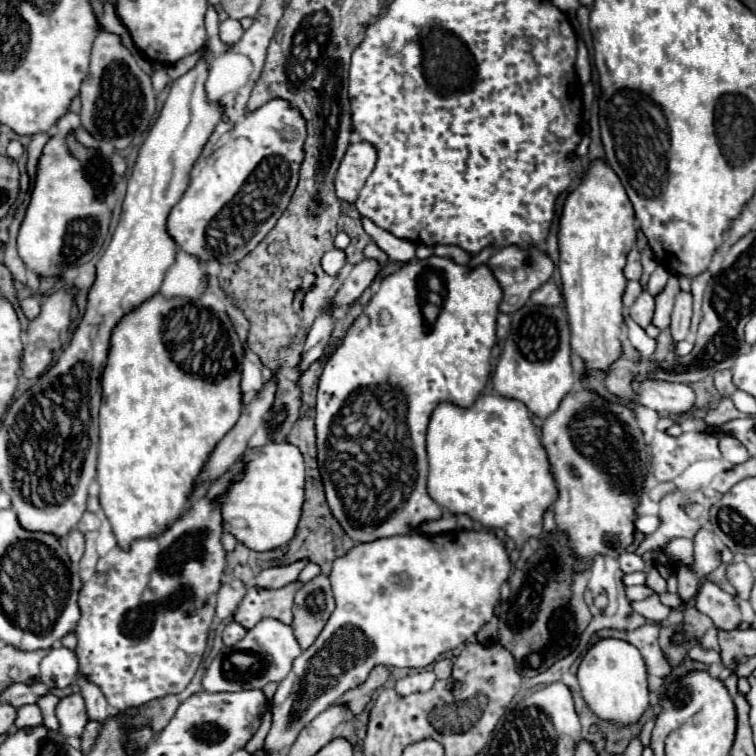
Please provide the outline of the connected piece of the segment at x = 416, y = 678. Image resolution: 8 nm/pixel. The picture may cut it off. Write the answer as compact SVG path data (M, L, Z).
M424 669L420 673L400 679L396 683L396 691L398 691L398 695L410 695L414 691L428 691L434 685L434 681L436 681L436 675L430 669Z

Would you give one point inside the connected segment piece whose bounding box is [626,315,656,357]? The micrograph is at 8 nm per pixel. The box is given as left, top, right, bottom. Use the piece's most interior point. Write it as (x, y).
(640, 341)

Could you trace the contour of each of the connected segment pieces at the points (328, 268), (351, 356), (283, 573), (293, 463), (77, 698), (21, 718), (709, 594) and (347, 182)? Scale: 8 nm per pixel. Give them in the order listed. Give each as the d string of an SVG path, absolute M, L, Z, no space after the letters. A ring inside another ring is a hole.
M330 249L328 253L324 253L322 257L322 269L328 275L338 275L340 269L346 265L346 255L340 249Z
M432 255L428 259L414 259L406 265L402 265L396 273L384 277L378 293L368 301L364 307L364 313L352 323L346 337L342 339L342 345L334 351L334 355L326 361L324 371L318 381L318 393L316 393L316 441L318 441L318 463L320 473L326 487L326 499L334 513L334 517L340 521L344 531L356 541L374 541L380 537L392 537L392 535L412 535L416 533L416 527L428 519L440 519L442 509L440 505L428 495L426 491L426 475L428 475L428 461L426 461L426 427L430 421L430 413L440 401L452 401L462 407L470 407L476 397L482 393L488 375L490 375L490 351L496 343L496 315L498 305L502 301L502 287L498 285L496 277L486 269L486 265L480 267L464 267L454 263L448 257ZM364 399L380 399L382 409L378 409L378 417L374 413L364 411Z
M300 559L300 561L294 561L290 565L280 565L280 567L270 567L270 569L264 569L258 579L256 579L256 585L258 587L268 587L268 589L280 589L292 581L298 579L300 571L308 565L310 561L308 559Z
M268 443L264 447L246 449L242 455L246 457L246 473L242 473L242 481L230 481L230 489L218 497L218 505L222 505L222 529L236 537L238 543L246 545L252 551L270 551L286 545L296 531L300 509L304 501L304 459L298 447L292 443Z
M72 693L64 699L60 699L60 703L56 707L56 717L60 721L64 737L80 737L82 731L84 731L84 725L88 721L82 695Z
M22 705L22 707L18 707L18 715L16 715L16 721L14 721L16 729L40 725L40 723L42 723L42 713L40 713L38 705Z
M702 579L696 595L696 609L708 615L720 629L736 629L740 623L740 605L734 595L724 593L716 583Z
M356 141L348 147L334 179L336 195L342 201L356 201L366 177L374 169L374 161L378 161L378 151L374 149L374 145L366 145L366 141Z

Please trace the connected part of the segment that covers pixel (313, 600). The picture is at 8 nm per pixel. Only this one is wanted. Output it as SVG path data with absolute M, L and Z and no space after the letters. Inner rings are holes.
M318 575L304 583L294 599L294 635L302 649L308 649L320 635L330 613L334 611L334 597L328 575Z

